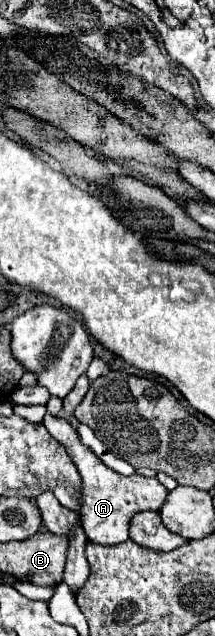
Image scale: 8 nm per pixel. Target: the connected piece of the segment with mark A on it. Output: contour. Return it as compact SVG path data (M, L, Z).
M54 415L44 417L44 427L48 433L66 447L68 455L72 457L72 463L80 471L82 489L80 489L80 519L82 527L86 531L88 541L94 541L98 545L116 545L128 539L128 527L134 513L140 513L144 509L158 511L164 505L164 499L168 495L168 489L156 479L156 477L144 477L144 475L130 475L124 477L112 469L108 469L88 447L84 447L78 441L76 429L66 421L58 419Z

